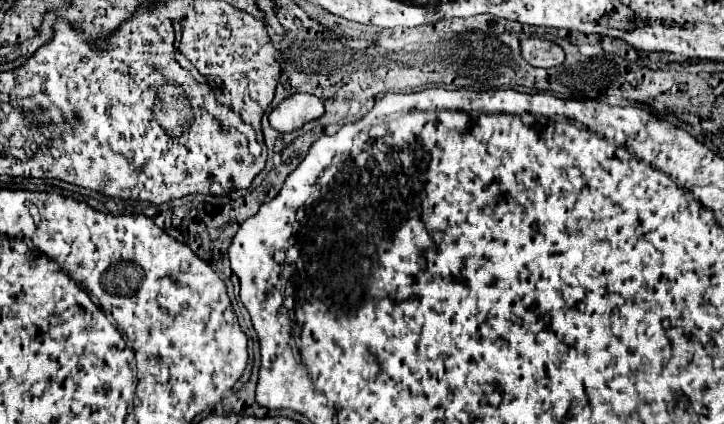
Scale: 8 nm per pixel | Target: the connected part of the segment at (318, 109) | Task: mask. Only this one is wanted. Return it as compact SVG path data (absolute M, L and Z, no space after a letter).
M294 93L286 97L272 113L270 113L270 125L276 131L290 133L300 129L304 123L318 119L324 113L324 105L318 97L308 93Z

